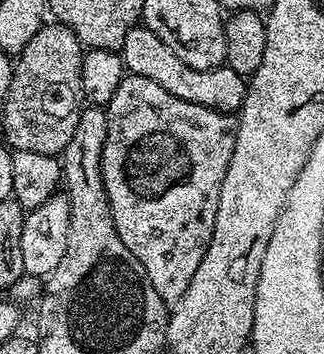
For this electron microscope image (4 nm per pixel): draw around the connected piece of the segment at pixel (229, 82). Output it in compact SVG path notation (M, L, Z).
M137 25L129 29L121 48L123 66L128 72L137 77L146 77L148 81L157 81L161 89L173 93L173 97L181 97L181 101L193 101L193 105L205 105L205 109L238 112L247 96L248 80L237 74L229 66L214 67L213 69L193 69L153 33L153 29Z

